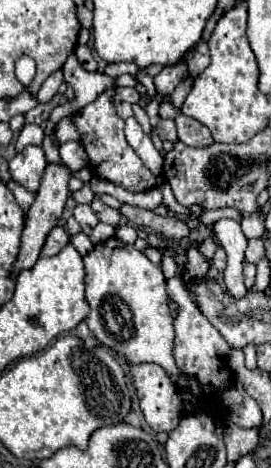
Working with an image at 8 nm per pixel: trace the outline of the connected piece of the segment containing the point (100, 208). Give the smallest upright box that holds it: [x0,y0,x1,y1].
[91,198,121,228]

